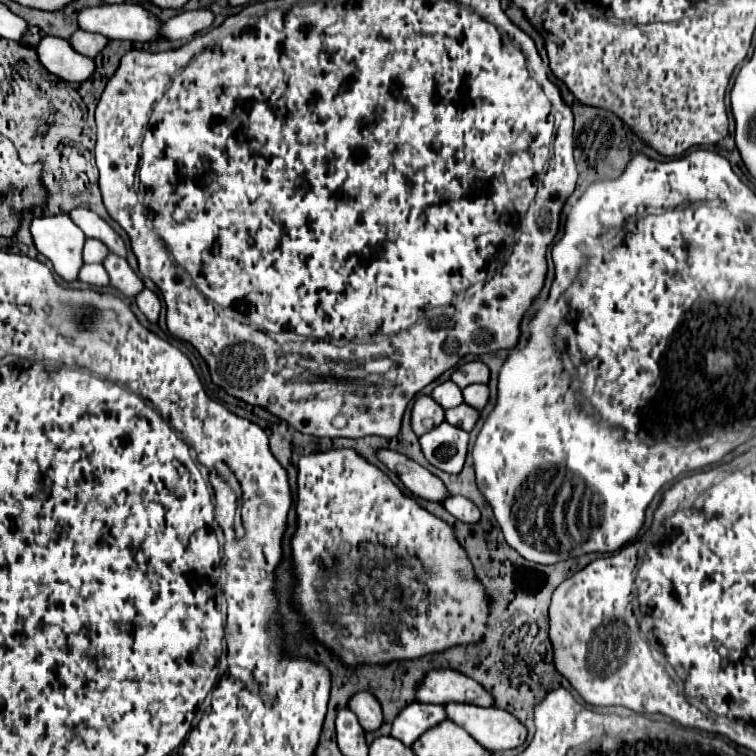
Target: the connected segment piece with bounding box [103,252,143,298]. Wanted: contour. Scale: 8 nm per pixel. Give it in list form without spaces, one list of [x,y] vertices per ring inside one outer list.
[[[109,252],[109,256],[105,258],[103,266],[105,266],[107,274],[109,274],[111,286],[115,286],[117,290],[121,290],[125,296],[135,298],[135,294],[143,290],[141,278],[129,268],[129,264],[127,264],[125,258]]]

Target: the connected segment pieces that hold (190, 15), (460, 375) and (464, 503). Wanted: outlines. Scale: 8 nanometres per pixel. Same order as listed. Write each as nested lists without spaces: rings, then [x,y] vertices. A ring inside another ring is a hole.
[[[191,10],[165,20],[159,28],[159,34],[167,40],[189,40],[197,32],[209,28],[211,24],[213,14],[209,10]]]
[[[473,360],[473,362],[467,362],[467,364],[459,366],[459,368],[451,374],[451,380],[453,380],[459,388],[465,388],[465,386],[475,384],[475,382],[487,384],[487,382],[489,382],[489,368],[487,368],[483,362]]]
[[[449,496],[449,498],[443,502],[443,506],[445,506],[445,510],[447,510],[449,514],[453,514],[453,516],[455,516],[457,520],[461,520],[461,522],[475,524],[475,522],[479,522],[479,518],[481,518],[479,508],[477,508],[471,500],[467,500],[467,498],[463,498],[463,496]]]

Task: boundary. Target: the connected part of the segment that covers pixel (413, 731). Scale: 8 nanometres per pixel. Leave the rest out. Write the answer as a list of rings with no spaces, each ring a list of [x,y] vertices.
[[[411,702],[393,720],[391,736],[397,738],[397,740],[401,740],[403,744],[411,746],[425,730],[433,728],[435,724],[439,724],[445,718],[447,718],[445,710],[439,704]]]

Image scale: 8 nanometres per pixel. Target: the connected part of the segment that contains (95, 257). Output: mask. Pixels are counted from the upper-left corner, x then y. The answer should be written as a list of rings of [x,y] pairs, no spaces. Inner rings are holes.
[[[87,238],[85,246],[83,246],[83,260],[85,262],[103,262],[103,258],[107,256],[107,248],[105,244],[101,244],[101,240],[93,240]]]

